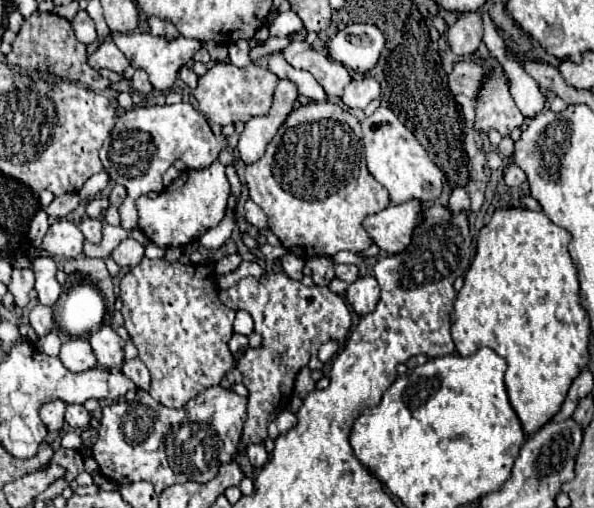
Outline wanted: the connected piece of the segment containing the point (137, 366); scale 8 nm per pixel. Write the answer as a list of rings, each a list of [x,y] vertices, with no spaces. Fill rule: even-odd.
[[[136,357],[136,359],[130,359],[130,361],[124,361],[122,363],[122,373],[132,379],[140,389],[148,391],[150,387],[150,373],[146,369],[146,365]]]

